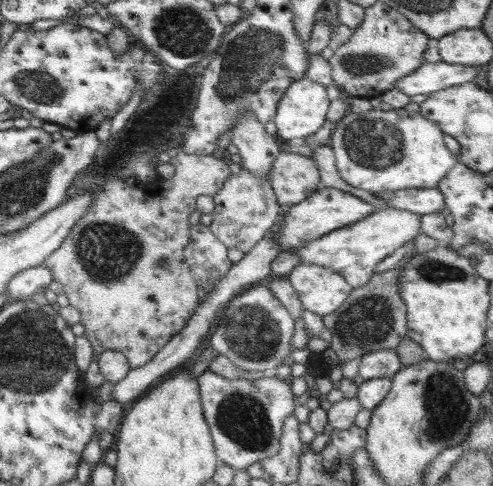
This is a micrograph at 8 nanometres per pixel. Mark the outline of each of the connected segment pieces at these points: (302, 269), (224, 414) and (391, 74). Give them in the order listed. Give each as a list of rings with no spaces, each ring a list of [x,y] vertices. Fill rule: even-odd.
[[[298,264],[286,277],[303,307],[321,317],[332,314],[353,291],[338,272],[317,265]]]
[[[210,370],[204,371],[198,380],[198,392],[202,400],[202,414],[210,429],[216,457],[223,464],[235,470],[246,469],[254,462],[274,456],[281,448],[280,437],[282,436],[284,421],[290,414],[294,414],[294,394],[292,394],[292,378],[282,380],[274,375],[260,379],[226,379]]]
[[[377,1],[365,9],[364,21],[354,29],[346,44],[334,51],[334,56],[327,61],[332,67],[335,86],[350,94],[350,98],[380,96],[396,88],[398,79],[410,75],[424,63],[423,55],[429,40],[402,14]]]

